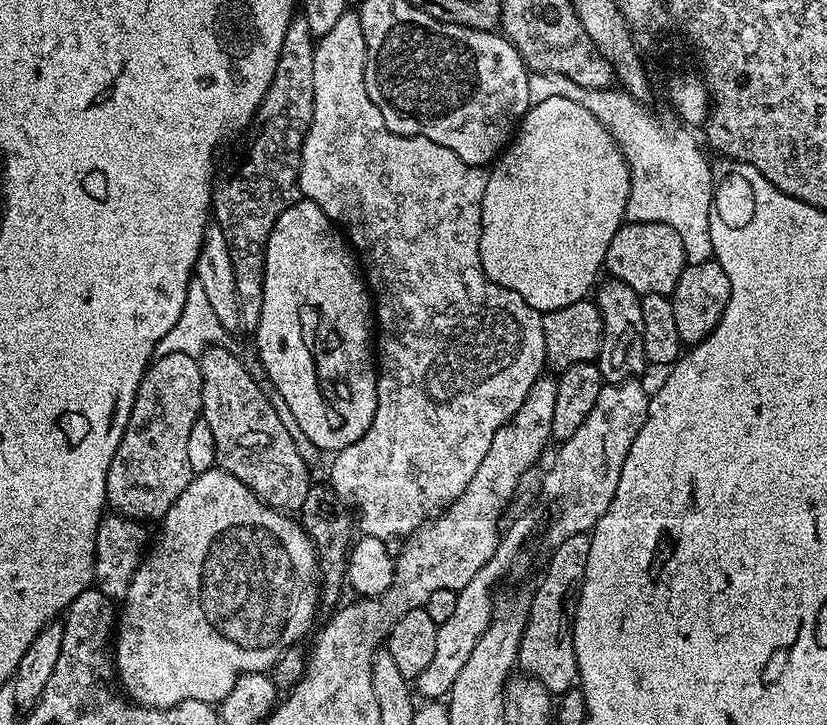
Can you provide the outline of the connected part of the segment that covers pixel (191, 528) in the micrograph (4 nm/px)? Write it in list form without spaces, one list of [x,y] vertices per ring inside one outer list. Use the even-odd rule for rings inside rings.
[[[219,466],[204,473],[193,475],[192,481],[178,494],[170,510],[162,518],[160,541],[143,557],[129,584],[126,605],[118,612],[118,627],[114,632],[114,667],[119,687],[131,703],[141,704],[143,708],[172,708],[187,700],[206,702],[213,706],[234,690],[234,682],[246,672],[267,673],[288,648],[301,643],[308,631],[313,631],[317,623],[316,614],[320,608],[320,586],[318,579],[316,548],[300,524],[289,513],[264,504],[234,474],[225,472]]]

